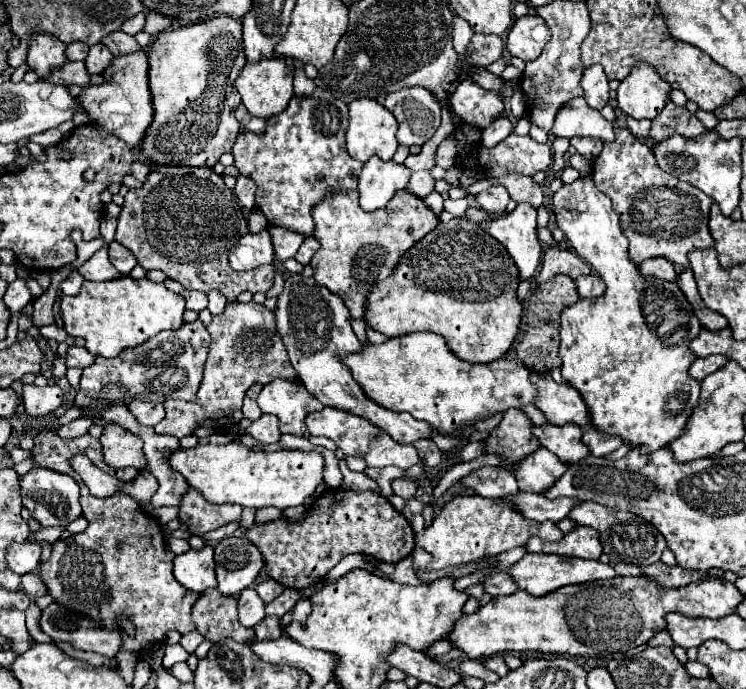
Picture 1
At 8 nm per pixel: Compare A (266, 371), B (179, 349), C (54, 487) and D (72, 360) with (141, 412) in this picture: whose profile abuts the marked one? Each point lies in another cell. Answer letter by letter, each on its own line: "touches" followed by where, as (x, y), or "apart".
A: touches (162, 417)
B: touches (145, 399)
C: apart
D: apart

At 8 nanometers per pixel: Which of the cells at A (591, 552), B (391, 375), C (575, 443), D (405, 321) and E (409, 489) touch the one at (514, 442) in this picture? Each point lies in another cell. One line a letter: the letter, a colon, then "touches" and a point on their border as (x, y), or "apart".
A: apart
B: touches (510, 407)
C: touches (535, 436)
D: apart
E: apart

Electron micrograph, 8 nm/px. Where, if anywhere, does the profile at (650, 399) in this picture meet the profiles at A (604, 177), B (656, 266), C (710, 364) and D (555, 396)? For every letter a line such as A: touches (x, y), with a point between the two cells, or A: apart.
A: touches (617, 217)
B: touches (654, 276)
C: touches (690, 375)
D: touches (581, 399)

